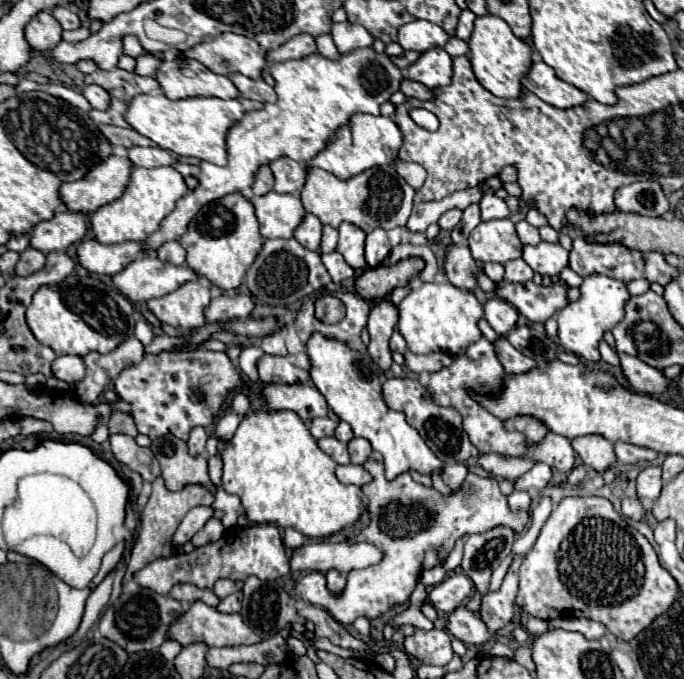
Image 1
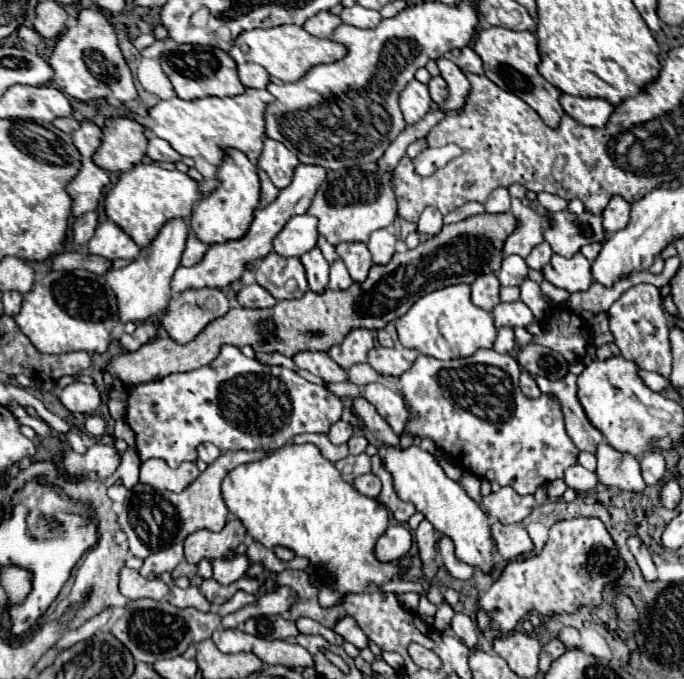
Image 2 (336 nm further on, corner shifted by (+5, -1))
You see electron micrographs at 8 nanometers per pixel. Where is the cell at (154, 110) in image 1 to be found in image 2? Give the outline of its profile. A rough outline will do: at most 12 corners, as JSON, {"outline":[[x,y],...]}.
{"outline":[[274,96],[160,100],[152,132],[178,154],[220,164],[220,148],[252,164]]}

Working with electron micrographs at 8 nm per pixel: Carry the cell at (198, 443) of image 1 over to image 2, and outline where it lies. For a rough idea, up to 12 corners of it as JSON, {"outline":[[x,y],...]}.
{"outline":[[202,444],[198,448],[198,458],[212,464],[220,450],[212,444]]}

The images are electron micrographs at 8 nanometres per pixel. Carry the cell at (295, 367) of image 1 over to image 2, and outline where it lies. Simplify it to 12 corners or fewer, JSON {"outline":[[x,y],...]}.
{"outline":[[300,352],[298,368],[326,382],[344,382],[346,370],[326,352]]}

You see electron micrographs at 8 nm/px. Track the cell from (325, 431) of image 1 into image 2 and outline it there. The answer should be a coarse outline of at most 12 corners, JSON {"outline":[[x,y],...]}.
{"outline":[[344,420],[332,424],[328,438],[332,444],[346,444],[354,428]]}

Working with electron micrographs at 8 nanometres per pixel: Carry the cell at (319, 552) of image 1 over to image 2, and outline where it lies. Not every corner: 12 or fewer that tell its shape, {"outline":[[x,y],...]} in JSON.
{"outline":[[404,524],[388,526],[376,542],[380,562],[408,554],[412,534]]}

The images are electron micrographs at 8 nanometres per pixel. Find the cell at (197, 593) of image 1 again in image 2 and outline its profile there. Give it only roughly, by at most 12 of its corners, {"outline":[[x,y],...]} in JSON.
{"outline":[[170,588],[168,602],[178,608],[208,612],[210,604],[198,588]]}

